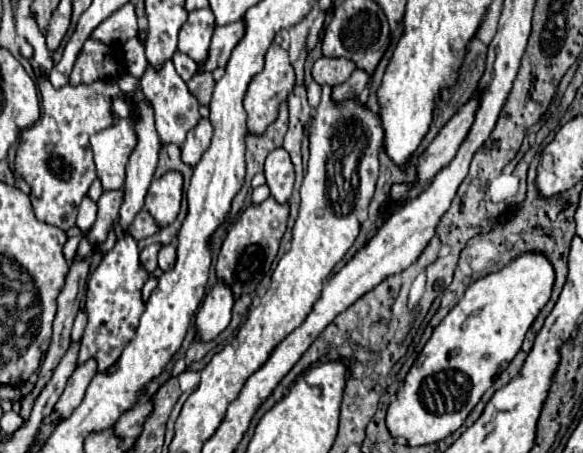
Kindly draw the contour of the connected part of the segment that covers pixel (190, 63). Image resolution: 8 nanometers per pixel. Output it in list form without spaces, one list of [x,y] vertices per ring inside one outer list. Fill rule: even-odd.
[[[177,51],[173,55],[173,65],[175,65],[179,77],[185,79],[185,81],[189,81],[197,73],[197,63],[191,57],[187,57],[185,53],[181,53],[181,51]]]

